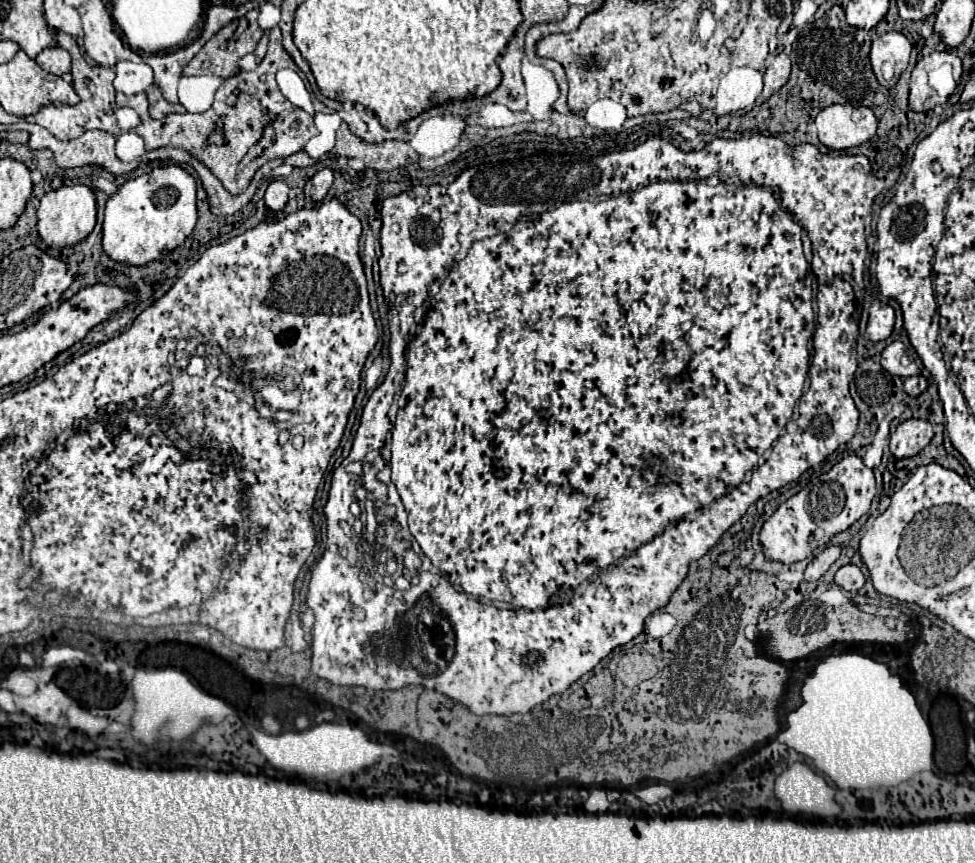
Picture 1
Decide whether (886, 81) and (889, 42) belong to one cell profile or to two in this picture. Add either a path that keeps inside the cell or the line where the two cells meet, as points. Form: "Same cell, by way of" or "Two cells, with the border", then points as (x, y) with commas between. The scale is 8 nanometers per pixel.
Same cell, by way of (883, 82), (879, 76), (878, 66)

